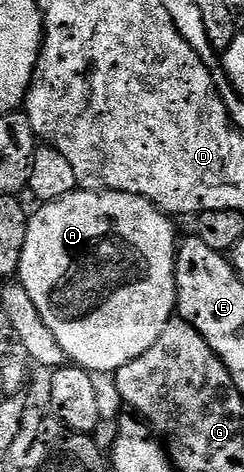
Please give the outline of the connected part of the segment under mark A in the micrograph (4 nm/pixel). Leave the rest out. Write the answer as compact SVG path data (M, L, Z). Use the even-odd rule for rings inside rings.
M81 189L68 193L51 203L43 203L37 208L39 211L29 216L30 224L28 233L24 241L24 253L18 266L17 278L22 284L22 288L32 297L32 305L44 317L44 325L52 329L52 337L60 341L60 349L64 349L67 360L71 364L84 368L91 373L98 371L107 371L113 373L118 371L128 361L136 361L140 353L148 353L152 345L156 345L156 337L164 333L164 325L175 318L176 304L178 301L178 290L176 289L176 260L178 260L178 245L180 235L174 232L175 220L167 215L165 211L160 210L155 203L139 195L129 195L123 191L83 191Z

